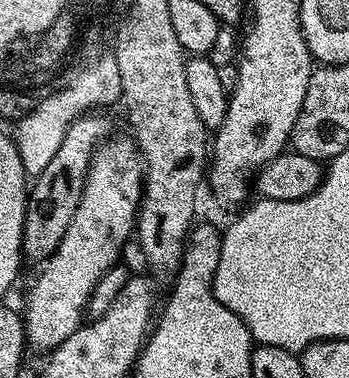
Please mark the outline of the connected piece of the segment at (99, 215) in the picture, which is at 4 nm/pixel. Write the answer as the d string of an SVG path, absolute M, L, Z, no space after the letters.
M117 136L95 149L77 214L73 214L73 222L69 222L69 230L65 230L65 238L61 238L57 250L40 267L43 269L27 296L27 313L24 311L21 319L30 347L32 344L35 348L50 350L78 330L84 323L93 286L120 259L123 243L130 236L132 239L136 231L145 169L134 139Z

